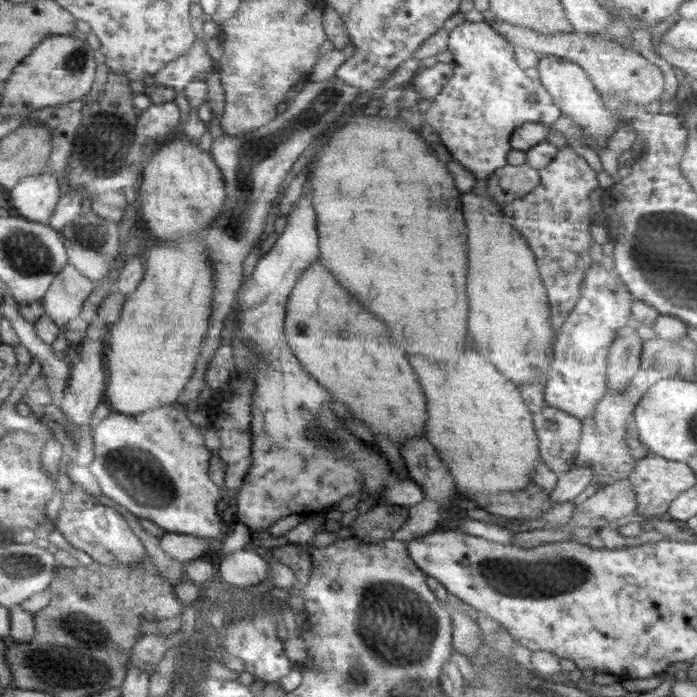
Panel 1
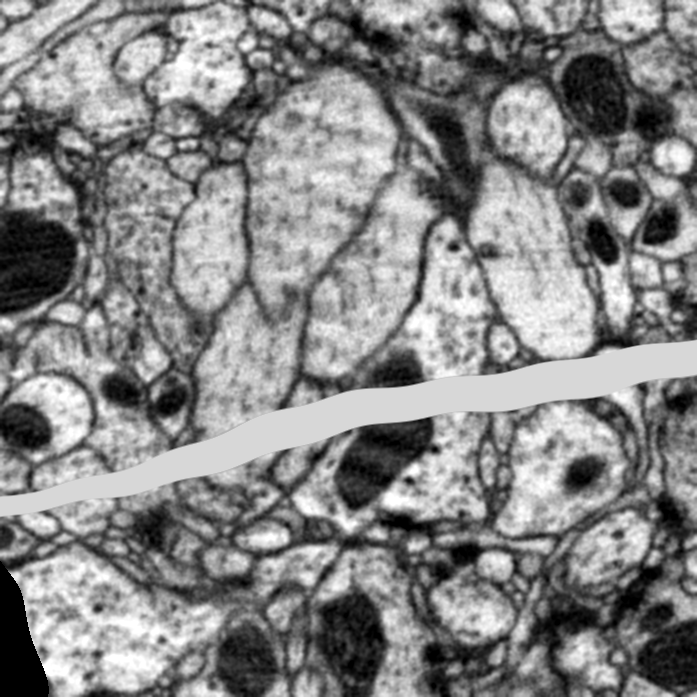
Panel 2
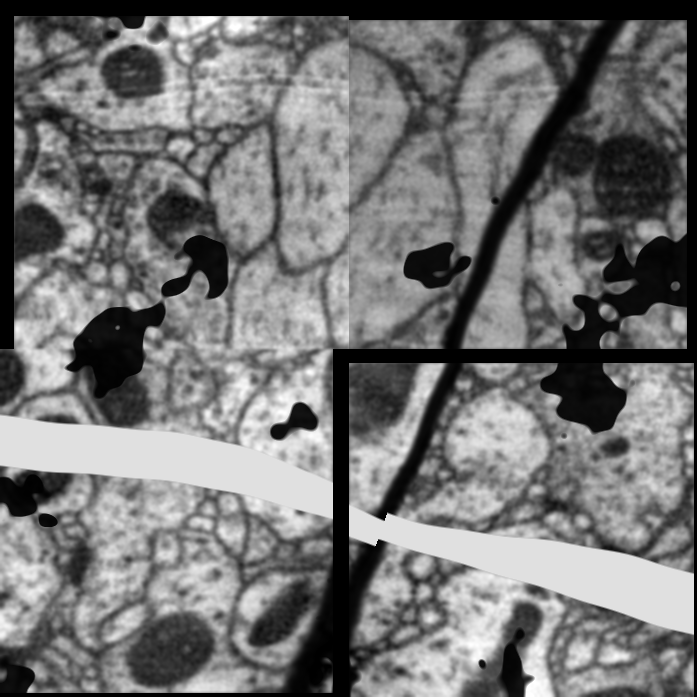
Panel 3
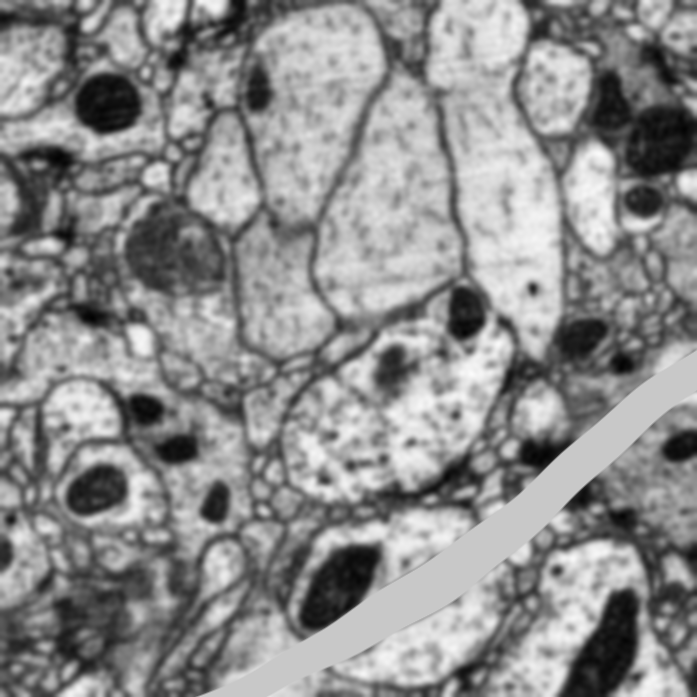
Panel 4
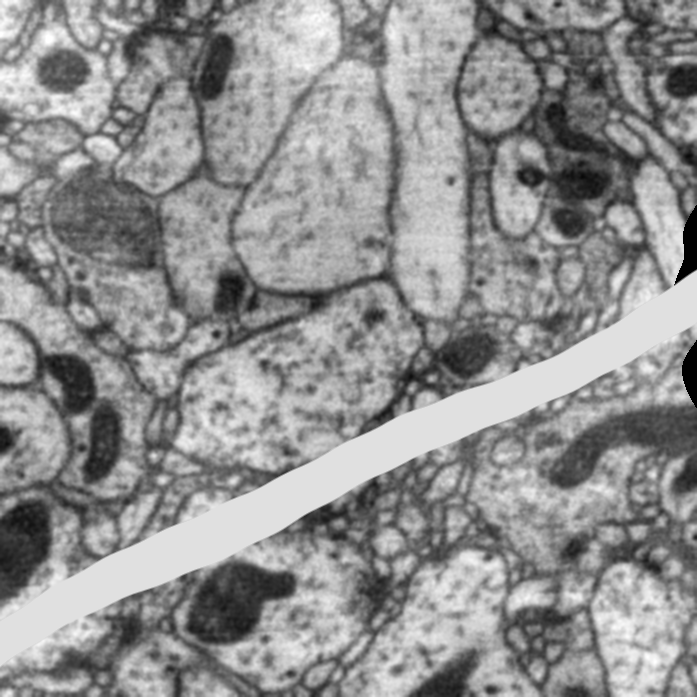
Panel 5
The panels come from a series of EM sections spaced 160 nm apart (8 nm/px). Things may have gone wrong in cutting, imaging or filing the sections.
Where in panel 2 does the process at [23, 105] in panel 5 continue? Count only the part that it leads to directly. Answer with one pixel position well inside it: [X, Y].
[77, 84]

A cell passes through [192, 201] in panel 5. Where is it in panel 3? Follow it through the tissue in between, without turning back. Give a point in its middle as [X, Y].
[277, 322]

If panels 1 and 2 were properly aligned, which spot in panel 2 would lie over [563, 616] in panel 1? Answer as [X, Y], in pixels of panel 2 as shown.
[170, 627]

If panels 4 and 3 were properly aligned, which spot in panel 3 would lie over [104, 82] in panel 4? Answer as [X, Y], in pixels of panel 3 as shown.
[136, 56]

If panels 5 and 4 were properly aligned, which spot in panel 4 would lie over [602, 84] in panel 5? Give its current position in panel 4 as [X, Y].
[656, 52]

